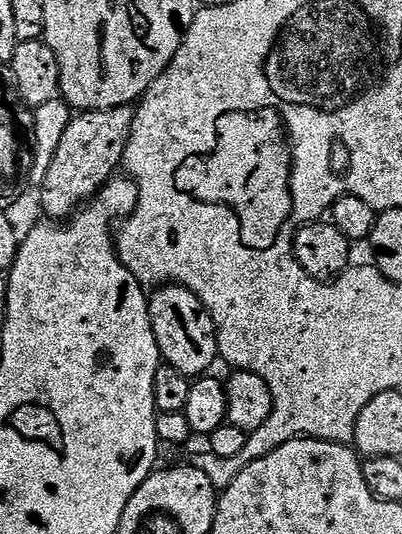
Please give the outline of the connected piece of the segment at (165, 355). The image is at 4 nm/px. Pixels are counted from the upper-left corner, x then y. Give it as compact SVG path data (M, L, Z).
M168 284L158 287L150 295L147 307L153 336L157 336L160 359L166 365L177 368L177 372L186 378L194 380L206 375L210 371L207 369L219 358L219 345L213 316L205 304L201 304L199 297L189 288Z

